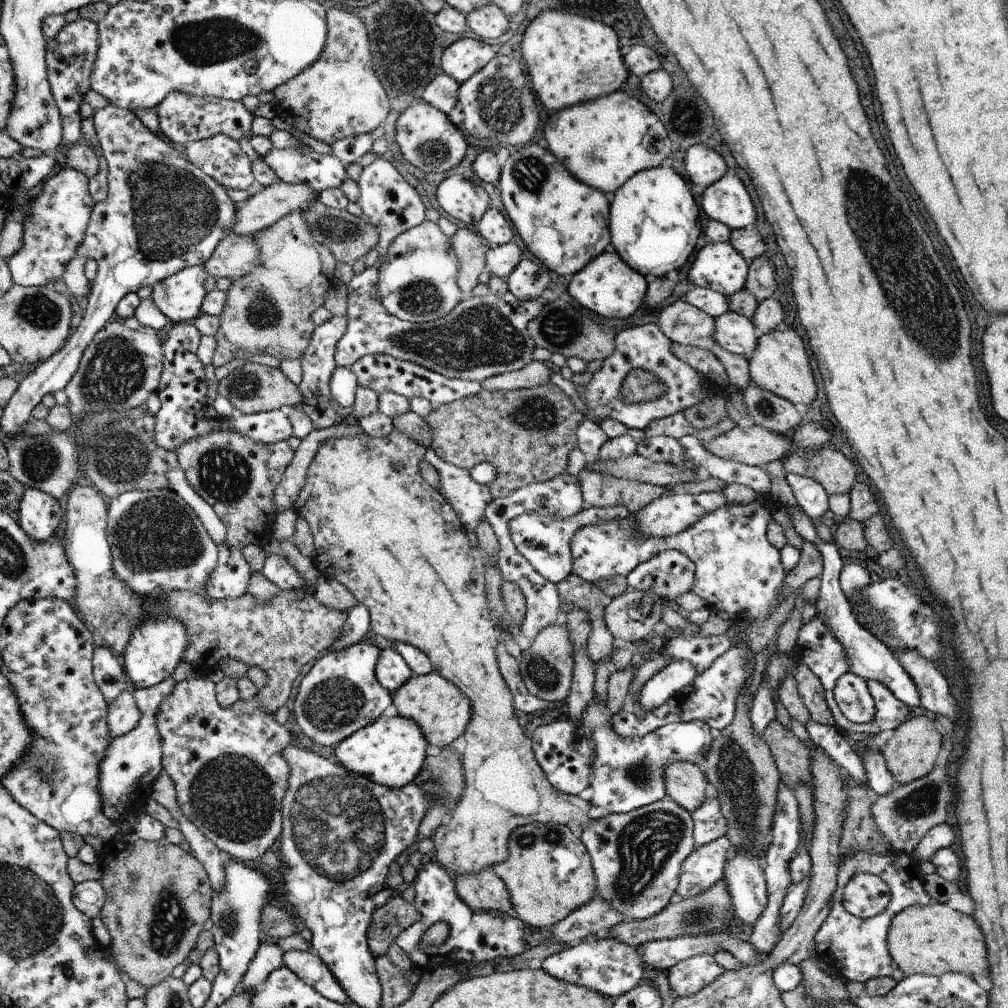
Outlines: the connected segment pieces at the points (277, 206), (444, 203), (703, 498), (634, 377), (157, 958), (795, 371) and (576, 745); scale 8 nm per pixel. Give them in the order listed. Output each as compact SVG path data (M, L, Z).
M276 180L271 185L264 187L264 190L238 204L236 222L232 224L232 228L228 233L234 232L234 234L238 234L238 236L253 235L254 232L258 232L274 224L276 221L279 221L280 218L295 210L307 209L313 202L316 202L318 198L319 194L316 193L315 190L312 190L308 184L290 184Z
M453 175L441 182L436 196L444 212L464 224L474 226L491 206L486 190L480 184L466 180L462 175Z
M702 492L698 496L665 494L634 516L637 527L645 535L668 537L687 530L704 514L716 511L726 502L727 499L720 492Z
M633 369L622 382L620 395L626 405L654 401L665 396L665 384L650 371Z
M134 837L130 844L125 844L122 841L118 844L118 849L120 850L118 850L116 856L112 858L112 862L108 864L108 868L106 868L106 872L104 872L104 878L101 879L102 882L104 882L104 890L108 890L108 896L99 917L104 923L104 926L108 927L111 934L109 953L112 954L112 958L116 956L116 960L120 962L120 966L130 974L131 978L134 978L142 984L146 984L146 987L152 987L152 984L158 984L160 980L168 978L168 976L172 974L172 968L174 968L178 962L182 962L182 960L190 954L190 950L196 946L196 938L200 937L200 932L202 932L202 928L204 928L204 922L211 918L210 902L213 902L212 890L214 888L210 888L210 884L208 884L209 875L206 874L207 870L203 864L200 864L198 860L194 860L190 854L186 854L184 847L169 842L166 837L157 841L146 841L139 837Z
M774 330L759 338L755 354L749 359L749 378L752 384L787 399L790 403L808 405L818 392L814 372L802 338L794 330Z
M569 719L552 724L542 724L530 738L531 748L540 769L550 785L559 792L578 795L589 786L592 743L580 724Z

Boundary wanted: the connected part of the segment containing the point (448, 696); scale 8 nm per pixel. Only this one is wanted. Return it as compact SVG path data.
M435 671L412 676L392 696L398 715L414 720L423 731L427 742L441 749L449 747L459 736L464 735L472 719L472 704L468 696Z

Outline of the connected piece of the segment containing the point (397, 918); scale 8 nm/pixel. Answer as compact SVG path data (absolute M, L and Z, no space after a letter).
M412 884L403 891L401 897L390 897L390 900L378 906L368 932L373 956L387 955L396 938L420 919L420 914L413 904L414 898L416 889Z

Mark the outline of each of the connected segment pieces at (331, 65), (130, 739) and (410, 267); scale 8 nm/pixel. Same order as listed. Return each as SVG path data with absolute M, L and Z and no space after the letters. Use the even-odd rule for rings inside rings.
M338 8L328 10L328 40L319 60L278 86L272 94L275 116L329 145L350 136L368 134L383 126L391 110L390 100L372 68L370 42L364 22Z
M169 677L154 687L136 689L135 702L141 707L142 721L131 733L112 738L111 745L107 747L107 753L100 762L100 794L103 795L103 812L111 821L121 823L131 816L137 816L150 799L152 784L162 770L160 760L163 760L160 750L162 736L158 730L159 707L172 693L176 684L177 682ZM140 778L142 778L146 802L140 802Z
M425 219L392 241L379 268L377 288L384 309L402 321L425 323L446 317L465 297L457 286L458 257L441 228Z

